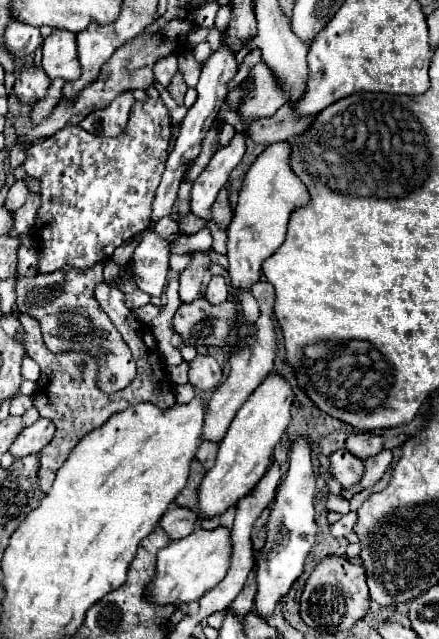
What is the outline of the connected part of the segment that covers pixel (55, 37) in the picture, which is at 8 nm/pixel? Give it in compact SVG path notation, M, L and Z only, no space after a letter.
M53 30L43 40L43 70L51 80L63 78L67 82L81 76L81 64L77 60L77 44L73 32Z

